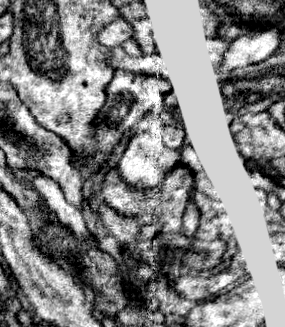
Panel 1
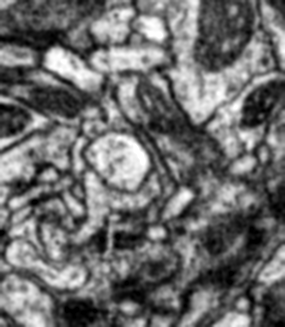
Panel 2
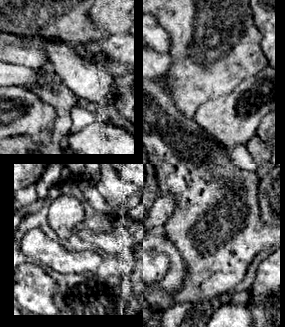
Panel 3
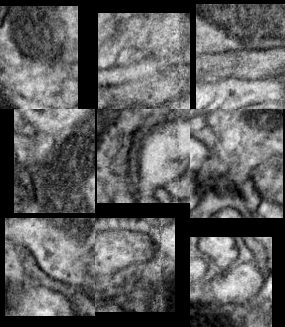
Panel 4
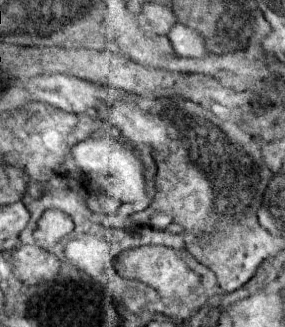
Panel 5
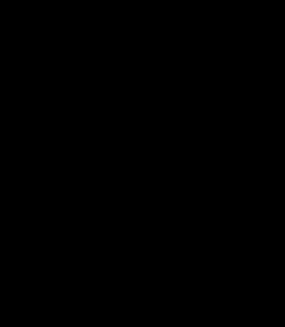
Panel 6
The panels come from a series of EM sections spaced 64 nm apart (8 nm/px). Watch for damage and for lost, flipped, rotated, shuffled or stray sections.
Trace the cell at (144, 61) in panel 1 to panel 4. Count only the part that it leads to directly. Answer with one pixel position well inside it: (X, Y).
(117, 76)

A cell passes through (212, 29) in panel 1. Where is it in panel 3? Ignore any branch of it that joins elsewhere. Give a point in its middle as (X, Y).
(112, 12)

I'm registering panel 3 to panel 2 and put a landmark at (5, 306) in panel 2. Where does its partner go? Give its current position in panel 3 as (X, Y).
(18, 293)

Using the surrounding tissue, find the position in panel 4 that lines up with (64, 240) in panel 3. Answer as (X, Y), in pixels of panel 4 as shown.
(219, 272)

